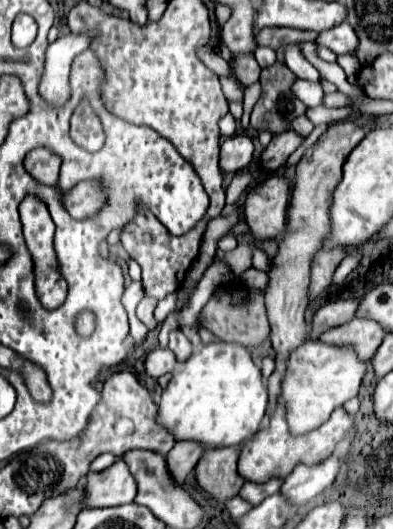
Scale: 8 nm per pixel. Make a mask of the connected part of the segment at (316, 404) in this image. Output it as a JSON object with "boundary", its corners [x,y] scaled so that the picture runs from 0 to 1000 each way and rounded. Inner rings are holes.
{"boundary":[[[776,647],[735,669],[730,699],[715,718],[715,749],[710,760],[730,775],[730,802],[740,820],[781,820],[817,805],[837,790],[837,783],[873,767],[883,756],[903,752],[924,718],[934,688],[908,684],[908,669],[888,658],[827,654],[822,647]]]}

